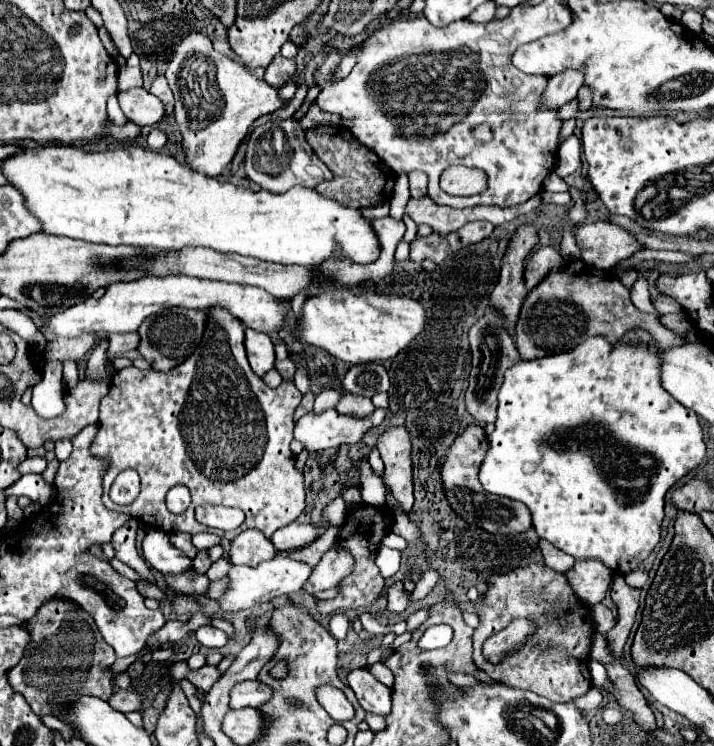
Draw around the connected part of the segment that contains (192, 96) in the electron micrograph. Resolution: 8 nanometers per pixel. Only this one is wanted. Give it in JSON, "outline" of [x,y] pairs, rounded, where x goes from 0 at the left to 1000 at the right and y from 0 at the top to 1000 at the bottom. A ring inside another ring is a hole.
{"outline":[[[265,43],[245,67],[231,105],[245,129],[245,164],[254,177],[259,220],[270,231],[307,239],[324,220],[332,196],[343,185],[349,169],[368,153],[385,150],[402,137],[388,131],[388,121],[361,106],[336,86],[304,70],[296,54],[279,43]],[[301,80],[301,99],[298,99]]]}

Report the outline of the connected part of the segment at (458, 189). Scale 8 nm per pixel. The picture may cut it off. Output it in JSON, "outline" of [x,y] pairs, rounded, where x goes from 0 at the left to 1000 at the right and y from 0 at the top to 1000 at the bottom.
{"outline":[[[629,223],[618,233],[618,255],[623,255],[626,260],[643,260],[643,263],[674,260],[679,249],[682,249],[682,239],[676,228]]]}

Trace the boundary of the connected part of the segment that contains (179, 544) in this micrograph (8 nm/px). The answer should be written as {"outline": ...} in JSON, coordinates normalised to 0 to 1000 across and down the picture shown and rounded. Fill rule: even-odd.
{"outline":[[[248,713],[248,716],[239,716],[239,729],[245,732],[245,735],[251,735],[262,748],[273,748],[273,743],[276,743],[276,735],[268,729],[268,718],[265,716],[254,716],[254,713]]]}

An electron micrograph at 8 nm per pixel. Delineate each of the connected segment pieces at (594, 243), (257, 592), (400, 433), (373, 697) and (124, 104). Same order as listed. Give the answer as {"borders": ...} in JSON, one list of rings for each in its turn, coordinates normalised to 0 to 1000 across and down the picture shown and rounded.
{"borders":[[[[853,298],[811,300],[805,306],[805,322],[814,349],[842,362],[853,362],[864,351],[901,332],[881,311]]],[[[385,745],[382,751],[366,753],[360,761],[326,759],[318,769],[324,777],[321,791],[310,799],[307,810],[318,823],[329,823],[335,818],[352,815],[354,810],[366,810],[366,807],[377,807],[377,804],[391,802],[391,799],[402,799],[402,796],[424,788],[424,783],[436,772],[436,764],[438,761],[430,753],[416,753],[416,751],[408,751],[402,745]]],[[[562,571],[542,576],[528,601],[534,606],[534,617],[539,619],[536,646],[542,654],[550,657],[553,668],[559,670],[567,686],[578,678],[578,643],[576,643],[576,595],[573,579]]],[[[514,895],[492,898],[486,906],[489,920],[494,922],[508,952],[539,960],[548,952],[548,925],[534,917]]],[[[183,118],[164,126],[172,153],[192,169],[214,169],[231,158],[228,137],[203,118]]]]}

